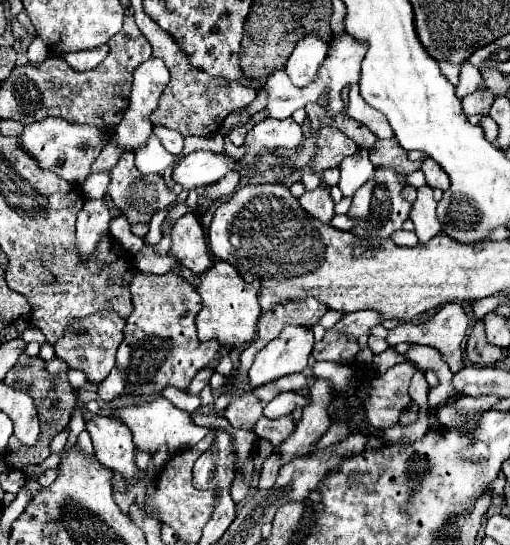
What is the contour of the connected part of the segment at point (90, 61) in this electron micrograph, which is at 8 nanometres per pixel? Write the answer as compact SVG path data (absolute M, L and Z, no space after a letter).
M103 45L103 47L97 47L93 51L77 51L77 53L69 53L65 57L65 61L69 63L69 67L73 67L75 71L83 73L83 71L89 71L89 69L95 69L99 63L103 63L103 59L107 57L109 53L109 47Z

